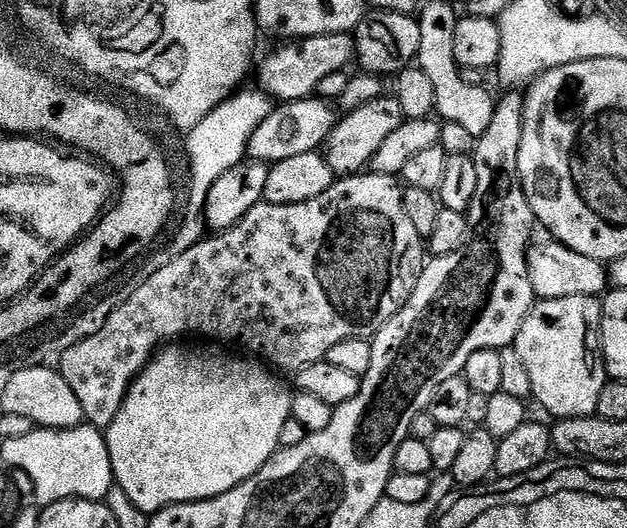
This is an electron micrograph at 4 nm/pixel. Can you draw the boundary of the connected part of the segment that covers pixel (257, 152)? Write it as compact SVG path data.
M321 96L278 105L267 116L267 120L259 124L259 128L251 136L247 151L248 157L254 162L272 164L291 160L291 156L318 153L331 136L337 123L339 114L336 109L334 110L321 99Z

